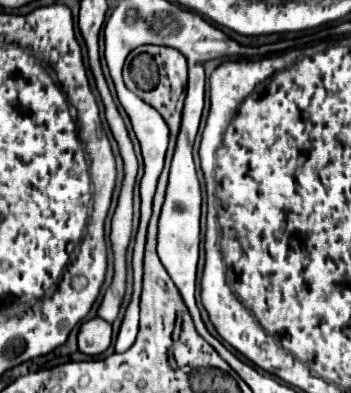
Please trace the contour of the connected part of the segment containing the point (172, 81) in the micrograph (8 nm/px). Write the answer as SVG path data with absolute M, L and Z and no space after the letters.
M141 46L141 52L147 52L153 56L153 60L159 66L161 80L155 90L143 92L141 100L151 104L161 112L165 118L171 136L169 136L169 150L167 156L173 156L175 150L175 138L181 124L181 110L185 100L185 88L187 88L187 60L181 52L165 46Z

